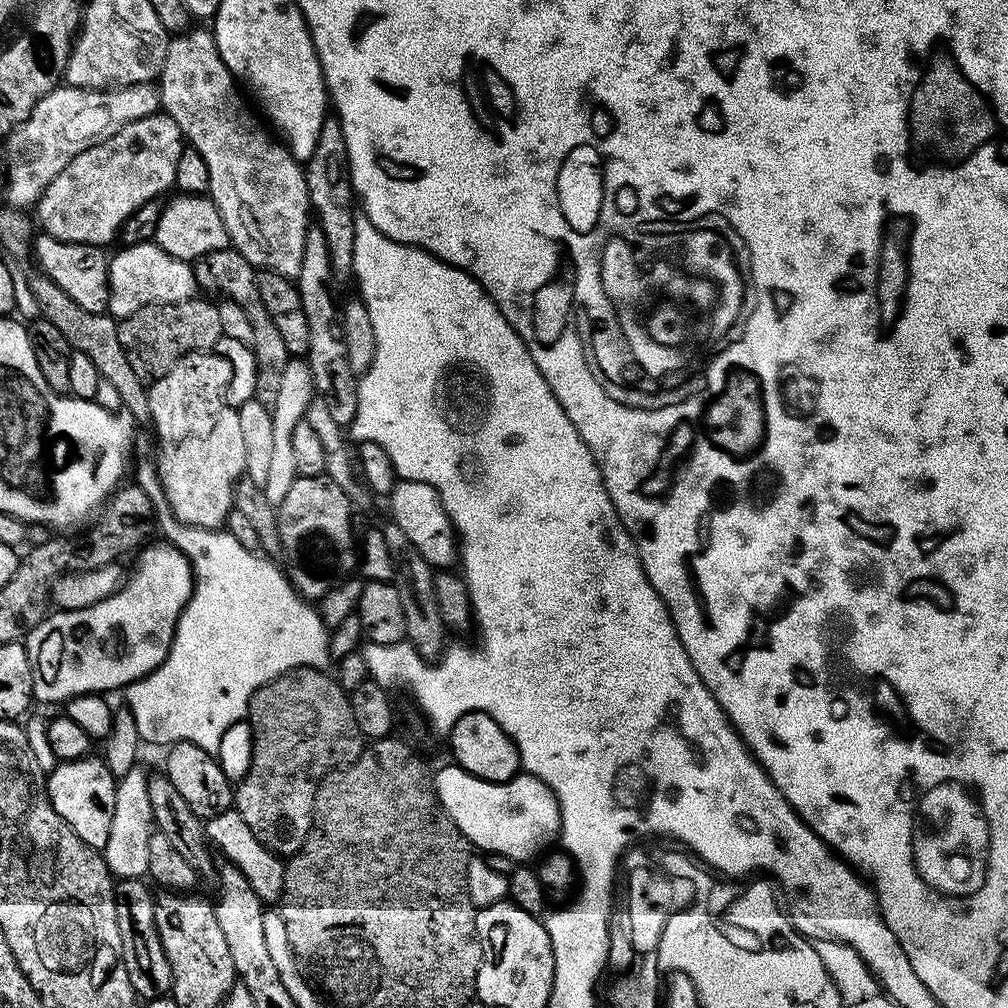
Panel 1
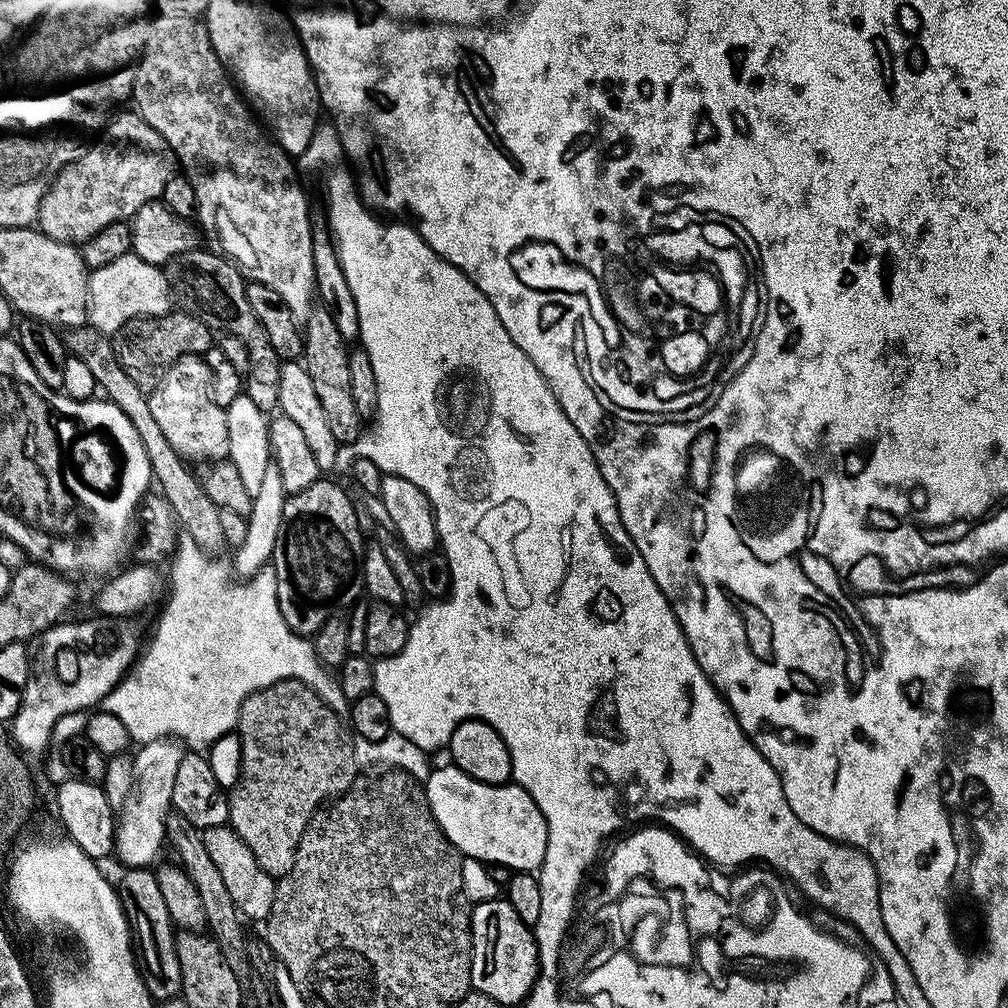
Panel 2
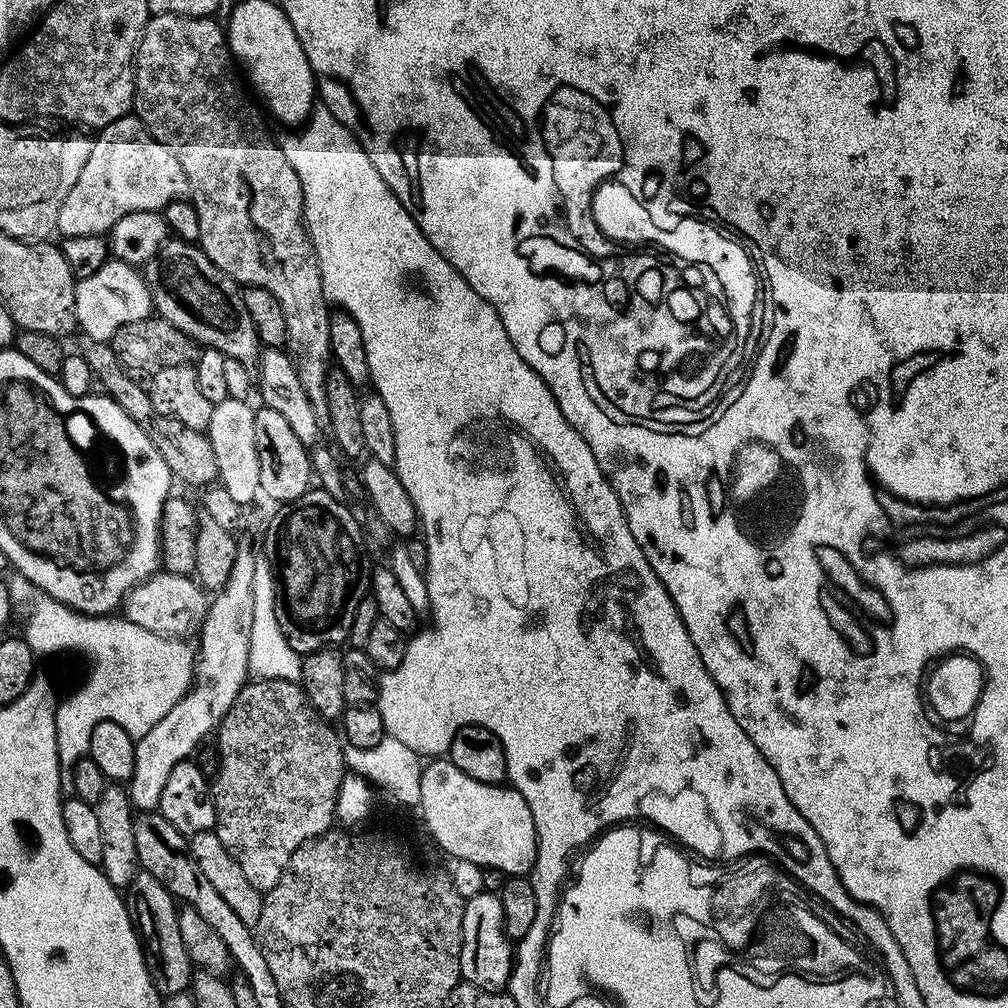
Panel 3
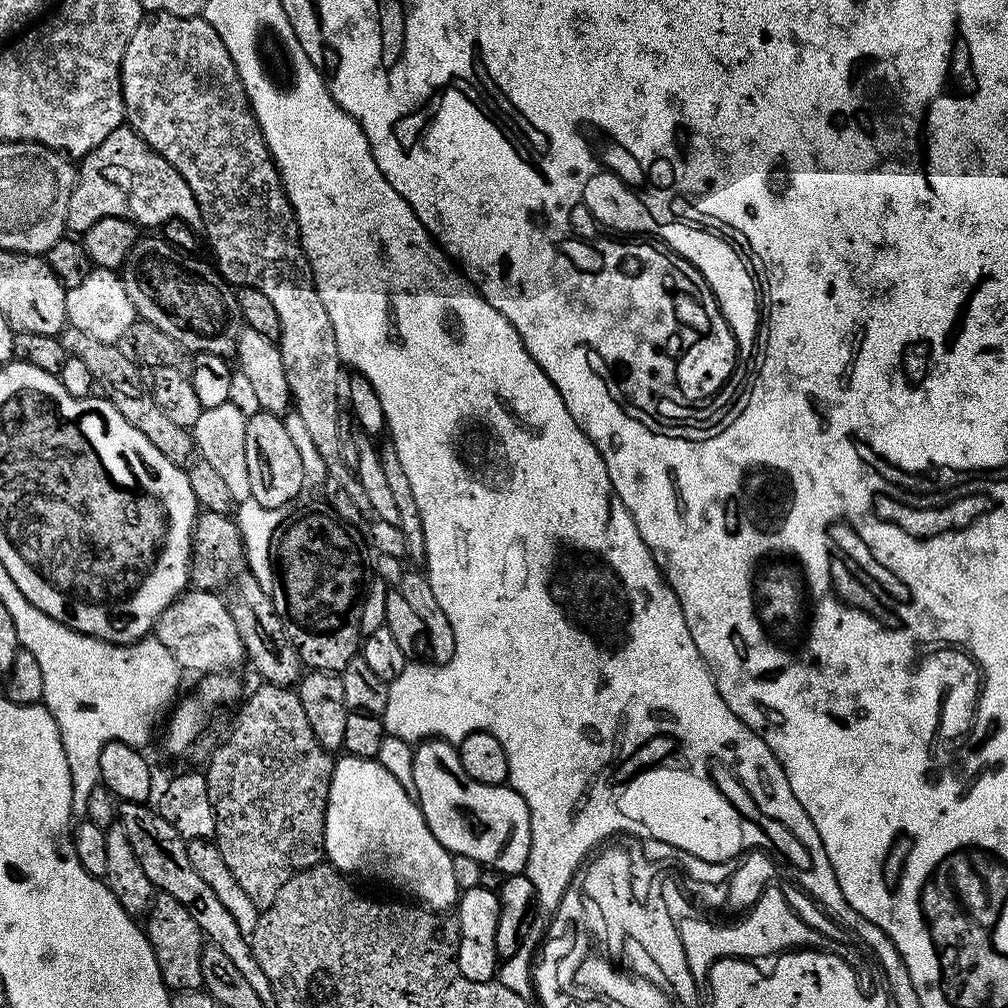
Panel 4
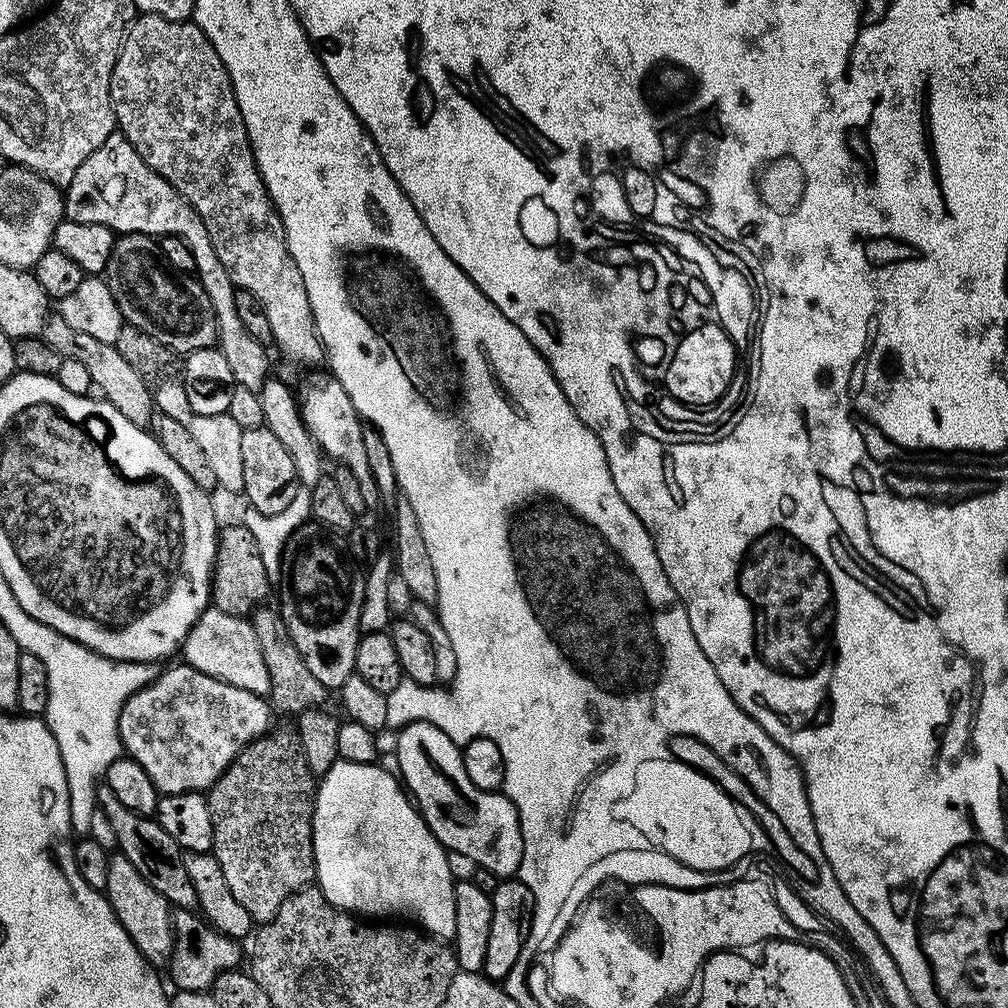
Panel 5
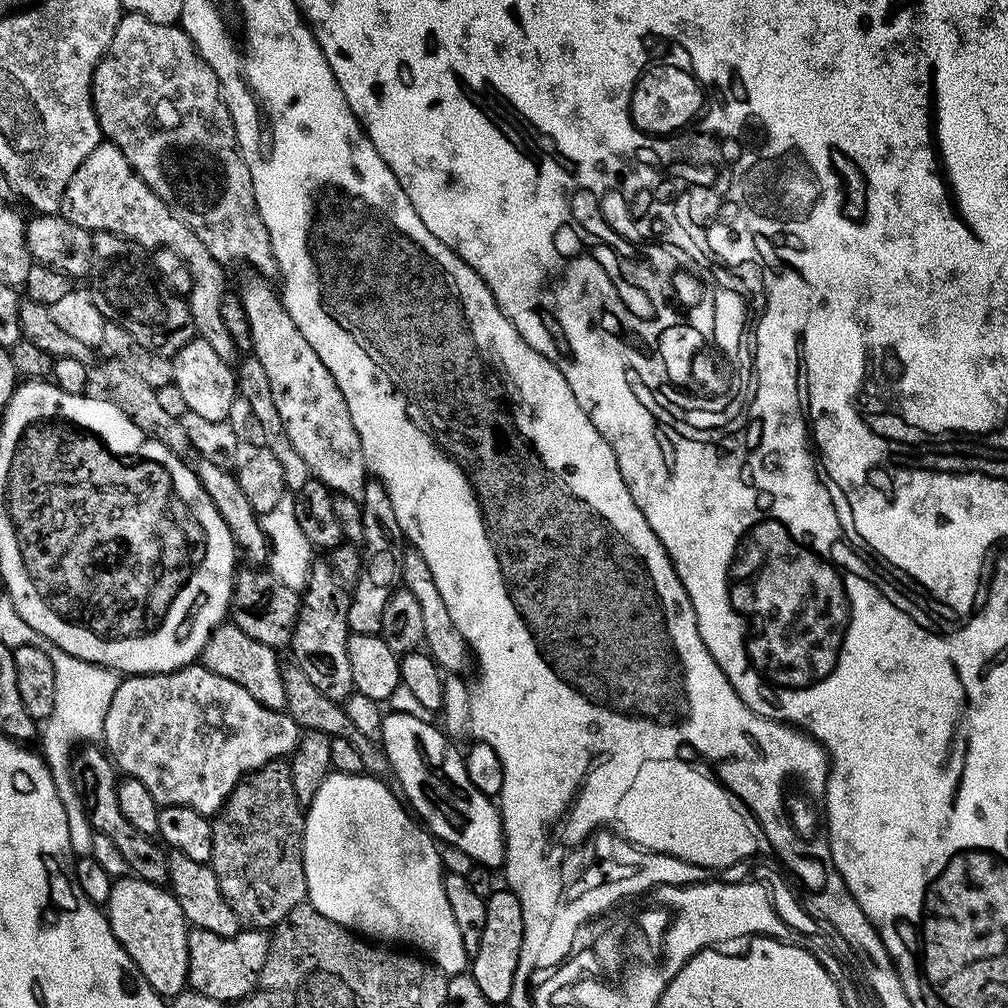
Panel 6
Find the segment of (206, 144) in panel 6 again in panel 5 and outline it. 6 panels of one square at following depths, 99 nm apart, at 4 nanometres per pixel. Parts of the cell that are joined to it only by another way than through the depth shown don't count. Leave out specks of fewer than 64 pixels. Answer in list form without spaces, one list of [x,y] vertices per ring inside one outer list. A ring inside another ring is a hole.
[[[147,14],[141,15],[139,18],[141,19],[140,21],[137,19],[127,29],[124,42],[120,47],[120,53],[116,56],[116,65],[112,68],[112,106],[116,114],[116,123],[121,128],[124,139],[129,140],[136,147],[143,160],[157,174],[165,176],[171,182],[174,188],[180,192],[181,196],[202,218],[207,233],[210,234],[211,245],[214,246],[215,253],[218,254],[218,260],[222,262],[224,271],[227,272],[233,287],[252,294],[263,307],[267,322],[270,323],[269,335],[271,339],[274,338],[274,342],[281,354],[292,364],[302,364],[304,366],[322,364],[326,353],[324,345],[321,343],[320,337],[316,332],[316,323],[312,318],[312,304],[306,291],[305,278],[302,276],[302,272],[298,270],[298,266],[289,252],[285,227],[282,226],[282,220],[265,190],[264,180],[260,176],[260,171],[257,170],[256,160],[253,158],[252,146],[248,138],[248,131],[244,125],[244,119],[232,89],[232,80],[224,68],[224,63],[218,58],[214,46],[206,38],[204,31],[194,22],[168,20],[165,16],[149,16]]]

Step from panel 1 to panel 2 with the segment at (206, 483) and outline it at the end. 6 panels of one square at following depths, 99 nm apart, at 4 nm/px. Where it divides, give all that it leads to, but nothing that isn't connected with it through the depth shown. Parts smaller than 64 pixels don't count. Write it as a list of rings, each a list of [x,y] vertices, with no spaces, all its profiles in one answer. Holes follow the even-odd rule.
[[[203,355],[182,357],[155,381],[155,386],[156,389],[148,392],[150,414],[154,414],[173,450],[189,461],[225,459],[228,455],[228,414],[212,401],[212,372],[207,359]]]

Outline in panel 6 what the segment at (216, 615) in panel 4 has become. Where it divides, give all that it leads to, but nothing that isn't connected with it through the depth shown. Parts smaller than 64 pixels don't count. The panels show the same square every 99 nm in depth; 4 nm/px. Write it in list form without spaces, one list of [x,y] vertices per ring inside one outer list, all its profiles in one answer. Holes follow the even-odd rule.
[[[226,622],[215,629],[211,638],[207,642],[201,653],[201,661],[204,667],[210,669],[212,673],[221,674],[222,677],[230,679],[232,682],[238,683],[244,689],[248,689],[250,694],[258,702],[262,702],[264,706],[270,709],[283,709],[286,705],[285,690],[282,680],[282,664],[278,662],[279,656],[277,651],[266,646],[264,643],[255,642],[254,638],[250,638],[248,634],[243,634],[240,627],[231,622]]]

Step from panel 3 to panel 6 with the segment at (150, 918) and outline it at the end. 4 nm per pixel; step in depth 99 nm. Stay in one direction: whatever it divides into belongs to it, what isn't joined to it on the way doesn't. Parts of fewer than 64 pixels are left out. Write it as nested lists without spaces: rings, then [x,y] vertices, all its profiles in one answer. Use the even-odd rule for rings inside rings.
[[[192,928],[188,934],[188,988],[225,1002],[241,1000],[257,991],[269,939],[264,930],[241,930],[237,936],[219,936],[210,934],[210,930]]]

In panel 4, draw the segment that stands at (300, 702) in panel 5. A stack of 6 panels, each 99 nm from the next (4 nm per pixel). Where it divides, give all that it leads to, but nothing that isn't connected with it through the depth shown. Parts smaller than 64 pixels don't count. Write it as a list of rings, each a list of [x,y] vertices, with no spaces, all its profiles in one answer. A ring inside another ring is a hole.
[[[249,571],[239,573],[224,594],[225,604],[236,623],[243,642],[247,661],[262,676],[265,683],[291,687],[302,675],[300,655],[285,634],[285,627],[278,617],[271,595],[258,585],[258,580]]]

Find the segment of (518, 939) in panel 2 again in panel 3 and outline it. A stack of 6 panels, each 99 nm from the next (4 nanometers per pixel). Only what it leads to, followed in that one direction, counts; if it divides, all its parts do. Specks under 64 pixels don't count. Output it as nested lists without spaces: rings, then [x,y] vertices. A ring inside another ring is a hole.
[[[479,892],[474,898],[465,900],[464,917],[462,918],[462,934],[464,945],[460,951],[460,974],[467,983],[476,984],[480,988],[489,990],[504,990],[509,980],[513,979],[512,967],[514,965],[514,944],[509,940],[504,930],[504,915],[499,895],[494,892]]]

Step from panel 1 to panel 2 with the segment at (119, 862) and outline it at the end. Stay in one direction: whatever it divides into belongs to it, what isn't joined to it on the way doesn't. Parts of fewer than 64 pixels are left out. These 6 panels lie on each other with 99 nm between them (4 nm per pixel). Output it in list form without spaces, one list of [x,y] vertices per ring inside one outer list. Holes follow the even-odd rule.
[[[175,738],[152,740],[141,744],[132,756],[134,762],[134,786],[126,802],[118,809],[116,821],[115,855],[120,855],[121,865],[130,868],[147,868],[157,863],[160,846],[165,845],[165,826],[172,808],[174,778],[178,774],[178,762],[186,754],[186,748]],[[156,860],[156,861],[155,861]]]

